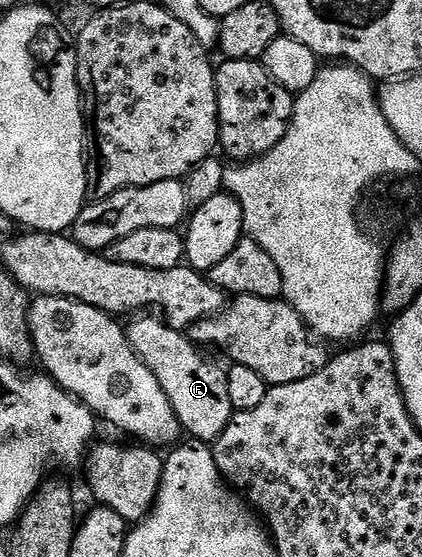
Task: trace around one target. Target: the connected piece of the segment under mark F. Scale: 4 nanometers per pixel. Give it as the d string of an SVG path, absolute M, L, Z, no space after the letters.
M137 315L127 325L129 345L143 359L143 363L159 379L163 395L171 399L171 407L179 419L182 430L194 442L212 443L223 435L227 423L235 412L231 395L227 395L227 372L204 357L202 350L189 340L182 330L172 329L157 315Z

